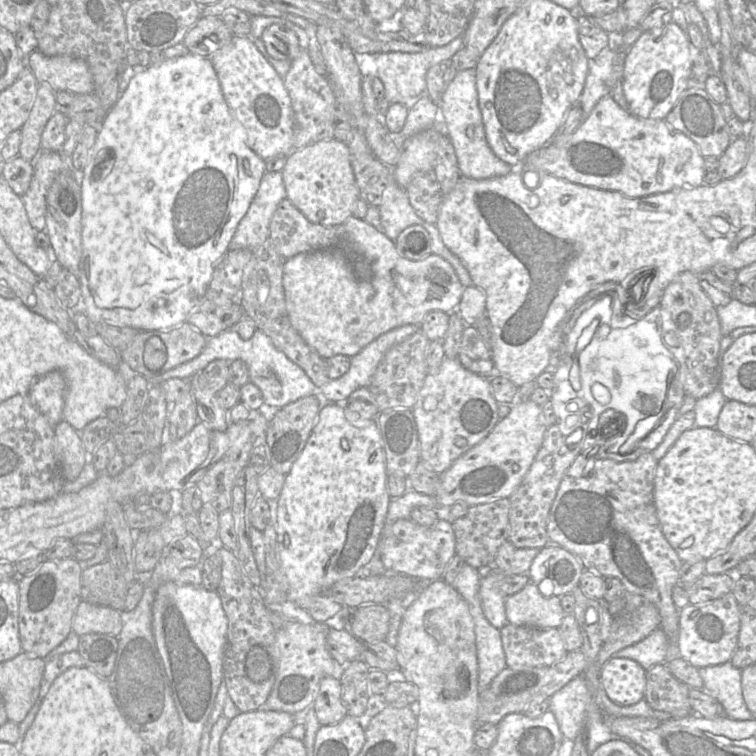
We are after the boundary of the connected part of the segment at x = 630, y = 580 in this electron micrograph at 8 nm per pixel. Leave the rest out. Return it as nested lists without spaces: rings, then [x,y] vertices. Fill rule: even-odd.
[[[652,452],[644,453],[633,461],[623,462],[580,453],[567,469],[559,485],[549,513],[547,533],[550,543],[576,555],[585,570],[592,570],[604,578],[620,579],[627,593],[642,595],[656,606],[661,616],[660,628],[669,641],[671,658],[679,657],[677,639],[680,609],[672,600],[672,590],[679,583],[683,562],[664,537],[657,518],[653,498],[657,464],[658,460]]]

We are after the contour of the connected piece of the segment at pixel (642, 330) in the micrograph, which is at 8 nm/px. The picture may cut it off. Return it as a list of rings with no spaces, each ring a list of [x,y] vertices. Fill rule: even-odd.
[[[603,296],[593,304],[588,310],[584,311],[577,319],[571,331],[565,337],[565,359],[558,367],[554,376],[554,386],[550,392],[552,402],[567,403],[575,398],[586,401],[590,407],[590,421],[599,421],[606,411],[614,411],[608,416],[604,428],[612,421],[614,425],[620,421],[623,427],[620,432],[613,436],[613,440],[625,440],[625,443],[632,442],[639,421],[646,420],[651,415],[658,414],[664,407],[669,396],[672,378],[678,372],[678,364],[673,354],[667,350],[661,339],[662,315],[657,308],[652,309],[642,319],[627,328],[611,328],[605,339],[600,338],[600,329],[603,325],[610,325],[612,317],[612,297]],[[595,319],[600,323],[593,335],[590,343],[577,354],[577,361],[580,370],[581,389],[575,391],[569,381],[569,372],[575,355],[576,342],[584,329]],[[615,374],[619,375],[619,381],[615,380]],[[595,383],[604,385],[611,394],[611,400],[607,404],[597,401],[592,394],[592,386]],[[641,396],[650,396],[656,402],[656,408],[652,414],[639,411],[634,402]]]

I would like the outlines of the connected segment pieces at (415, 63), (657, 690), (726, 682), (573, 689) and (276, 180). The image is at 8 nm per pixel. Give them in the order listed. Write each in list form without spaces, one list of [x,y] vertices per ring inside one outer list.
[[[459,36],[444,46],[426,47],[417,53],[386,52],[377,54],[378,77],[384,85],[384,97],[390,104],[401,103],[407,108],[411,108],[421,96],[427,93],[426,75],[429,68],[450,61],[462,46],[464,46],[464,39],[463,36]]]
[[[657,664],[646,671],[644,699],[652,709],[670,713],[673,718],[694,714],[689,701],[690,689],[674,677],[665,664]]]
[[[730,661],[698,669],[704,683],[704,690],[723,707],[726,716],[734,720],[750,720],[753,715],[742,694],[742,670]]]
[[[583,675],[569,681],[549,699],[549,711],[551,711],[559,725],[563,738],[573,742],[583,731],[587,732],[586,748],[591,755],[601,744],[613,739],[621,739],[616,736],[608,725],[602,709],[595,703],[589,687]]]
[[[282,171],[266,172],[248,212],[236,229],[230,249],[256,251],[268,239],[273,214],[286,198]]]

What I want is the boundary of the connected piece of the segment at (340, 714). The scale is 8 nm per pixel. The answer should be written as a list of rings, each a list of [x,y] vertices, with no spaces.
[[[333,676],[323,678],[311,707],[321,725],[333,725],[340,722],[348,714],[342,700],[340,679]]]

